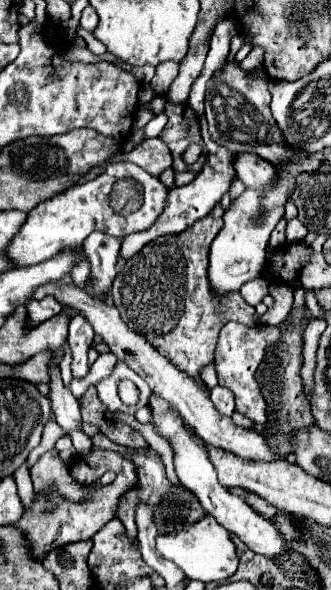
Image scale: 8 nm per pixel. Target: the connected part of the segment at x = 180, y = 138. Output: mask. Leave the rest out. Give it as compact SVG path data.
M167 102L163 112L167 114L167 126L163 128L159 138L171 148L171 154L177 160L177 162L173 162L173 170L185 172L185 162L183 162L181 154L185 152L185 148L189 144L193 144L197 140L197 136L201 136L199 130L193 130L193 128L199 128L199 120L189 104Z

